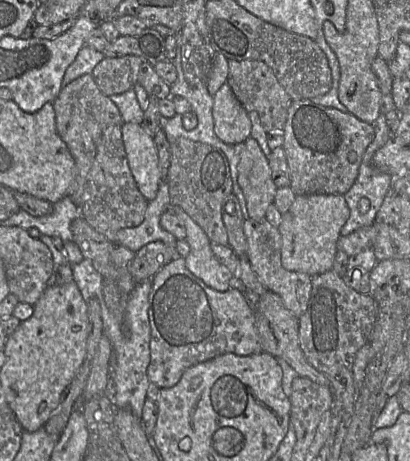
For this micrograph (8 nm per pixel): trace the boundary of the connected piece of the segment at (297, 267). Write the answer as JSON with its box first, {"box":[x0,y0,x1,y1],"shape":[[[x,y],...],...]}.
{"box":[278,194,350,277],"shape":[[[306,194],[298,195],[289,210],[283,214],[278,230],[282,238],[281,263],[293,272],[311,277],[332,269],[338,252],[340,232],[350,217],[350,209],[343,195]]]}

